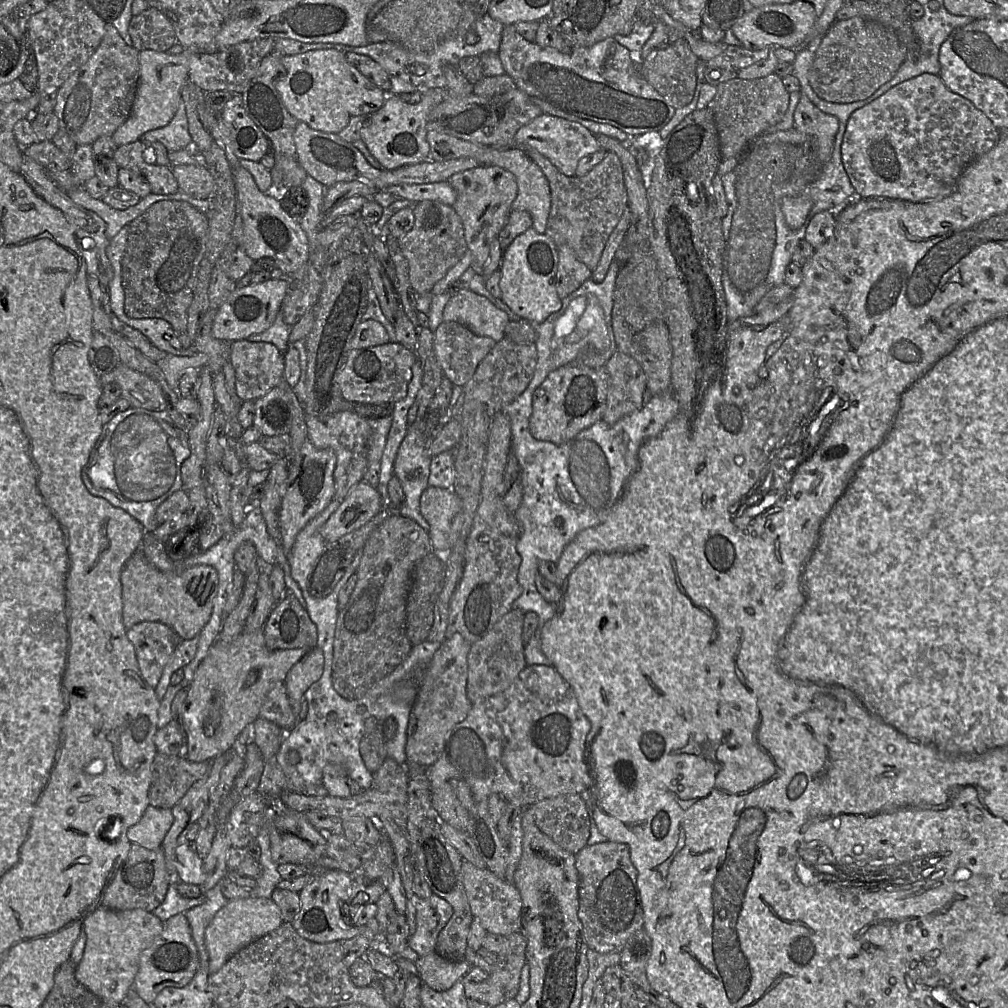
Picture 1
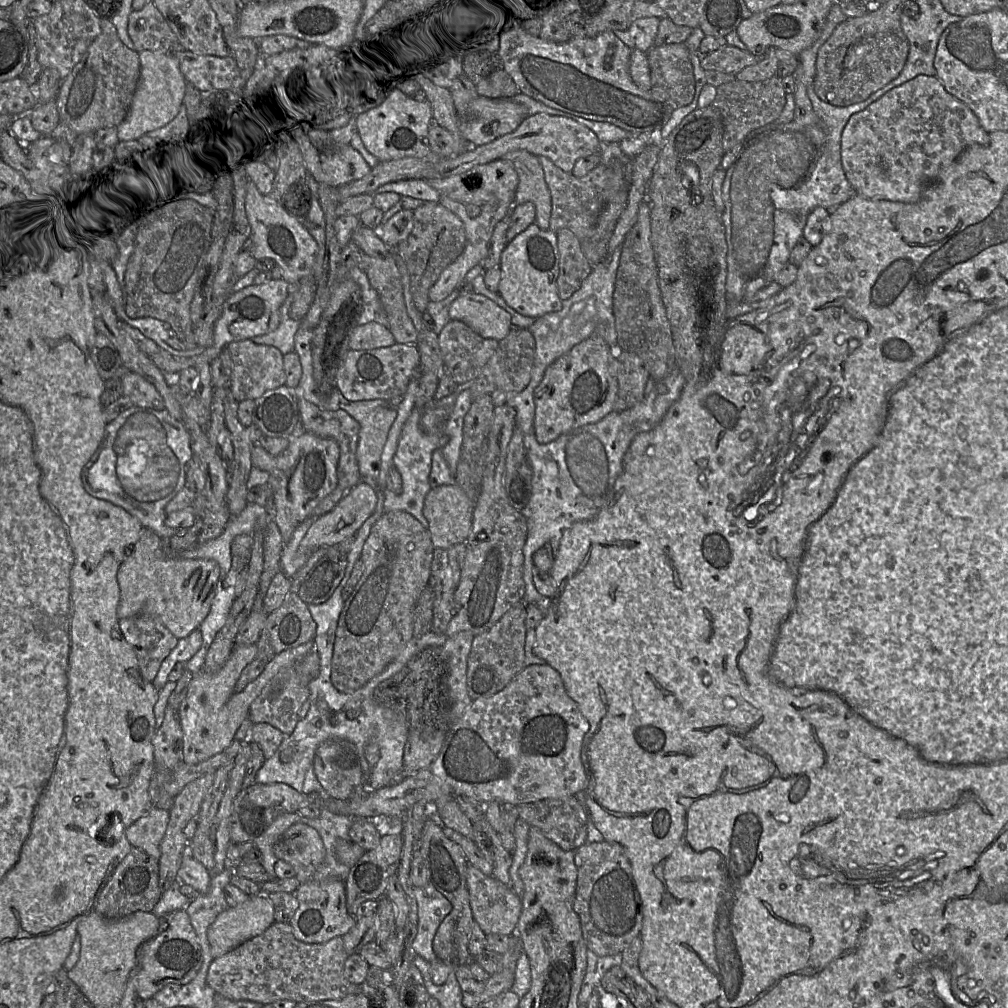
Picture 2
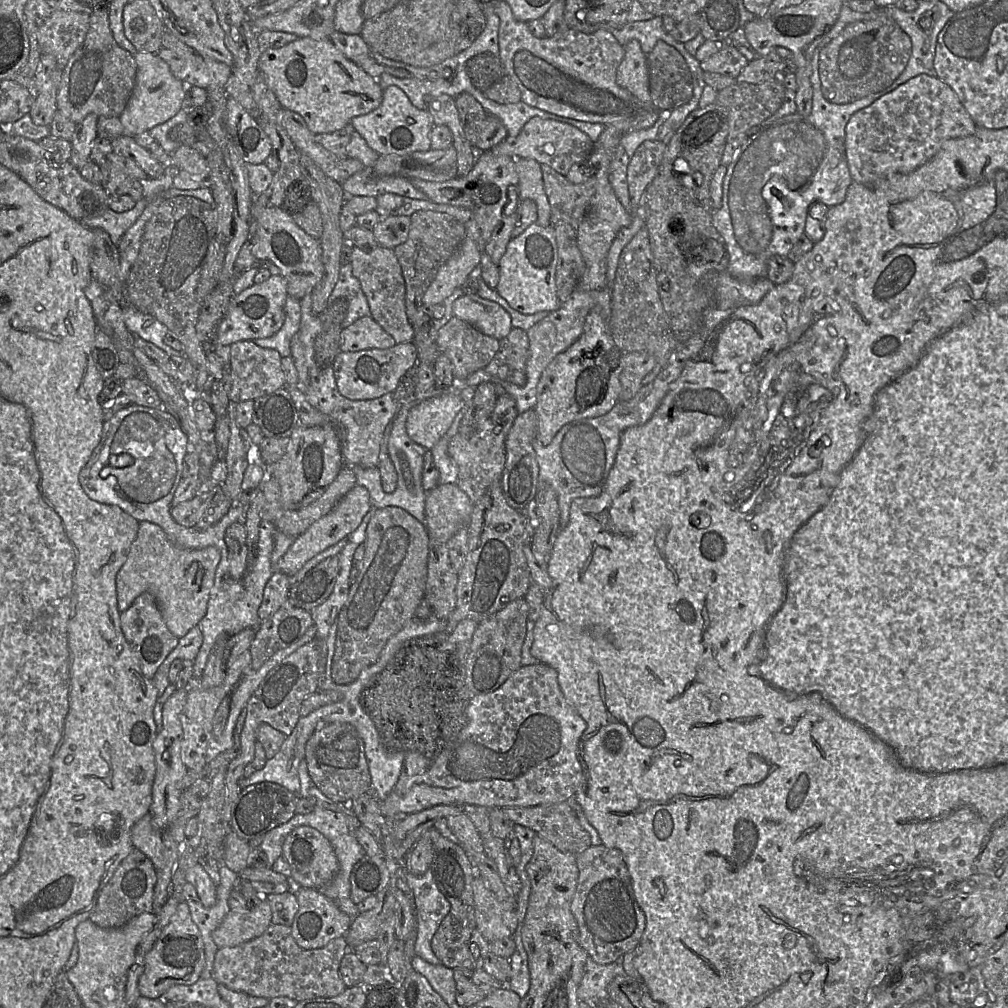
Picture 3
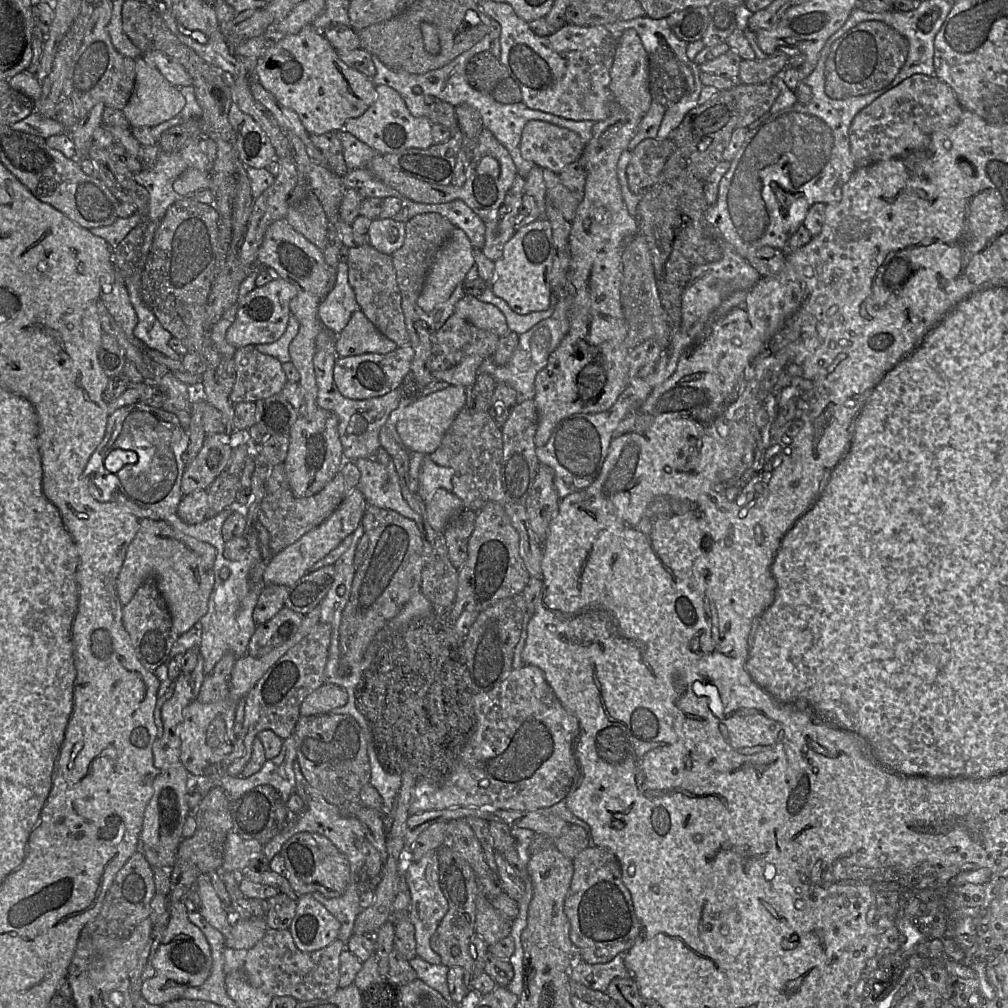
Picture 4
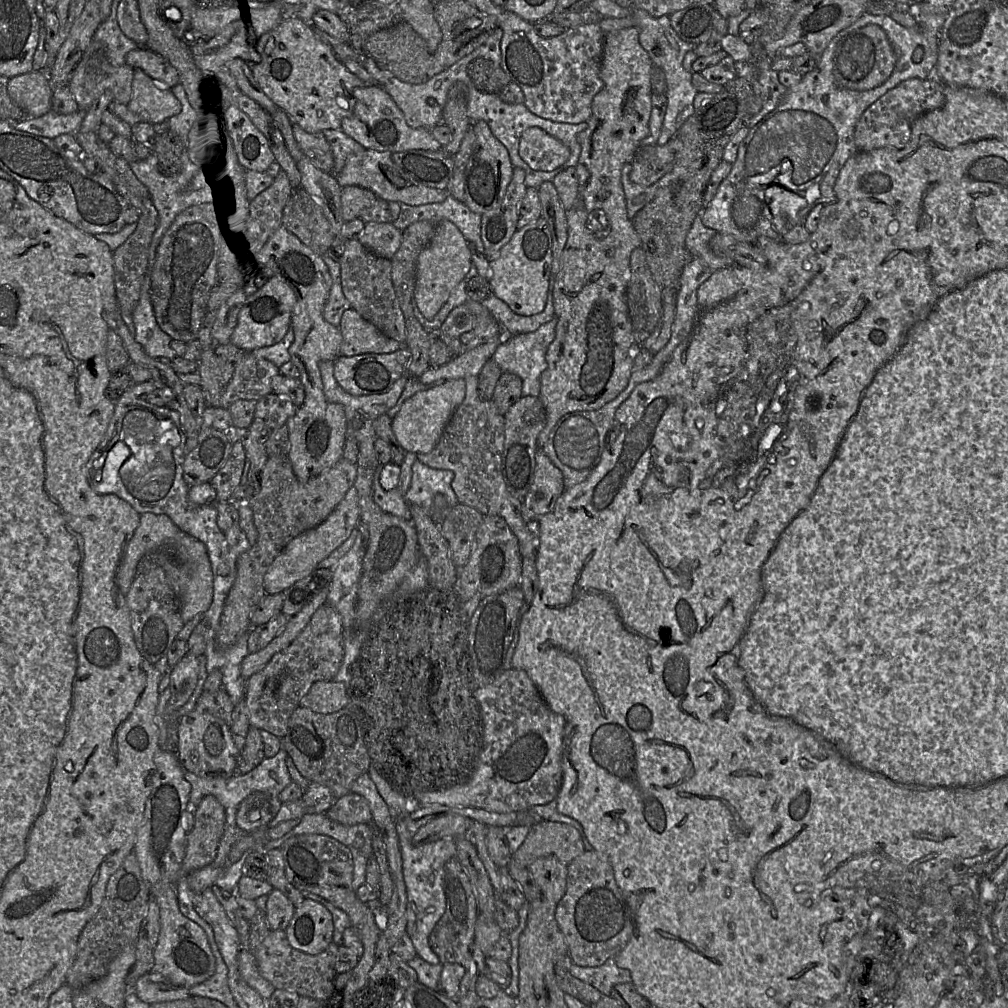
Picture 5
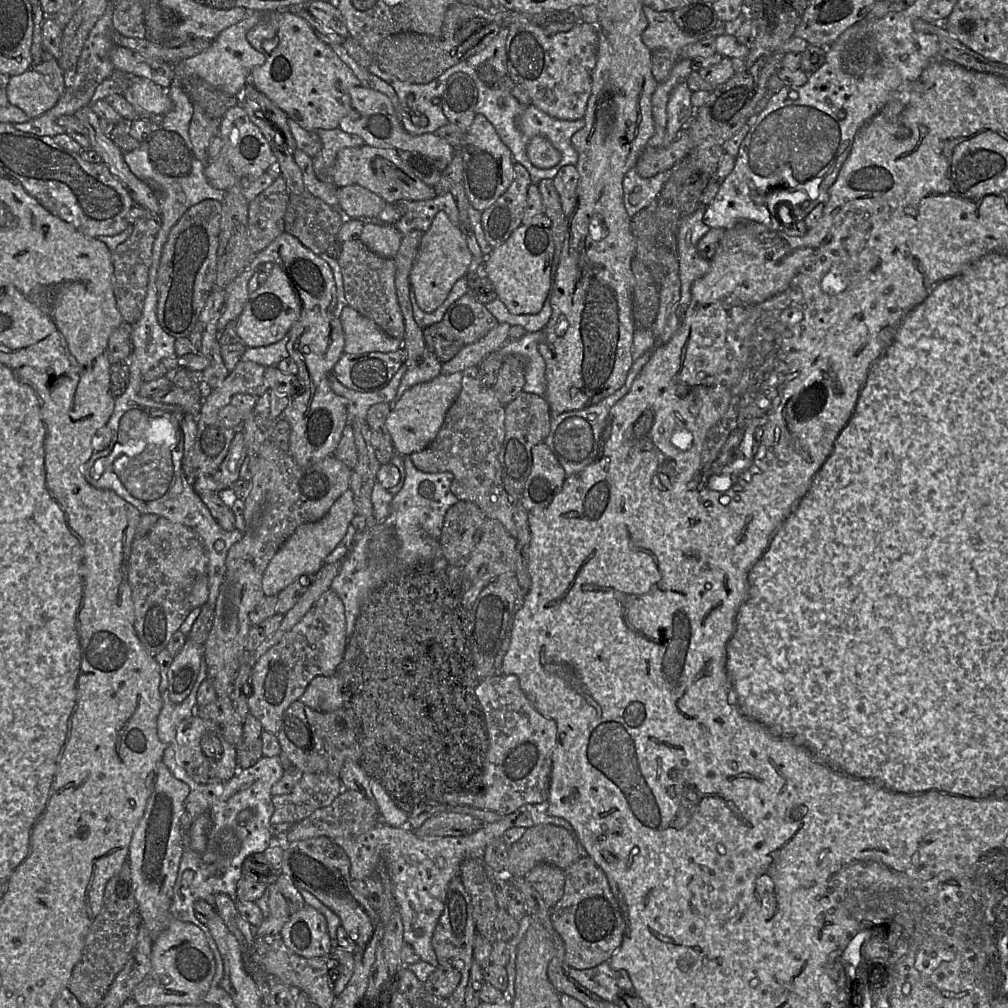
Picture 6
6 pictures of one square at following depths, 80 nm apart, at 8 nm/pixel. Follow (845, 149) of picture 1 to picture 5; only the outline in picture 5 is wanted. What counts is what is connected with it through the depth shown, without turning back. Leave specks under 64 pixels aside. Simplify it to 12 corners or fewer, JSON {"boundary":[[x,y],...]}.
{"boundary":[[935,76],[907,79],[860,116],[857,151],[904,148],[911,124],[941,108]]}

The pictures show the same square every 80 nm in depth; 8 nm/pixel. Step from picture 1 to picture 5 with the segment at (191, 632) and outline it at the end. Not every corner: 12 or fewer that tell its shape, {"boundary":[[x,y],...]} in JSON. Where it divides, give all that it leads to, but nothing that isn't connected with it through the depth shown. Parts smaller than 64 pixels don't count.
{"boundary":[[164,514],[140,515],[116,576],[128,594],[158,550],[184,624],[209,609],[207,548]]}

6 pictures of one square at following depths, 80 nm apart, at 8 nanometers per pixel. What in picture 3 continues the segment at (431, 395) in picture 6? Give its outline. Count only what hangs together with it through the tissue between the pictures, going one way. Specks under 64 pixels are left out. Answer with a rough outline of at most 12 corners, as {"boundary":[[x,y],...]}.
{"boundary":[[459,392],[421,402],[407,434],[432,450],[464,404]]}

